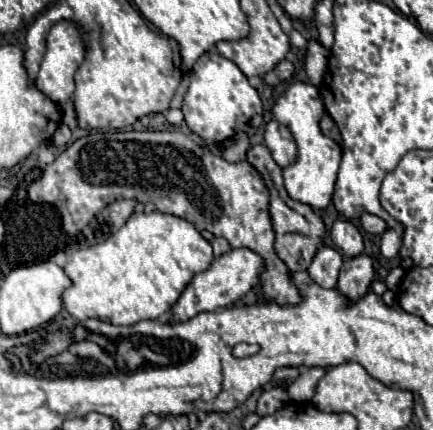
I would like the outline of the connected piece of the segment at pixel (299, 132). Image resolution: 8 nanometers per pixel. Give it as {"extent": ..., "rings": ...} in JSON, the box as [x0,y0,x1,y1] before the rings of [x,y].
{"extent":[272,81,342,209],"rings":[[[302,81],[288,85],[284,89],[284,93],[274,101],[272,115],[276,121],[284,123],[290,129],[290,133],[294,135],[296,145],[298,145],[296,161],[282,169],[288,195],[296,201],[302,201],[302,203],[314,207],[314,209],[324,209],[330,203],[332,193],[334,193],[342,153],[340,153],[340,147],[320,131],[318,121],[324,115],[324,101],[318,93],[318,87],[314,87],[310,83],[302,83]]]}

